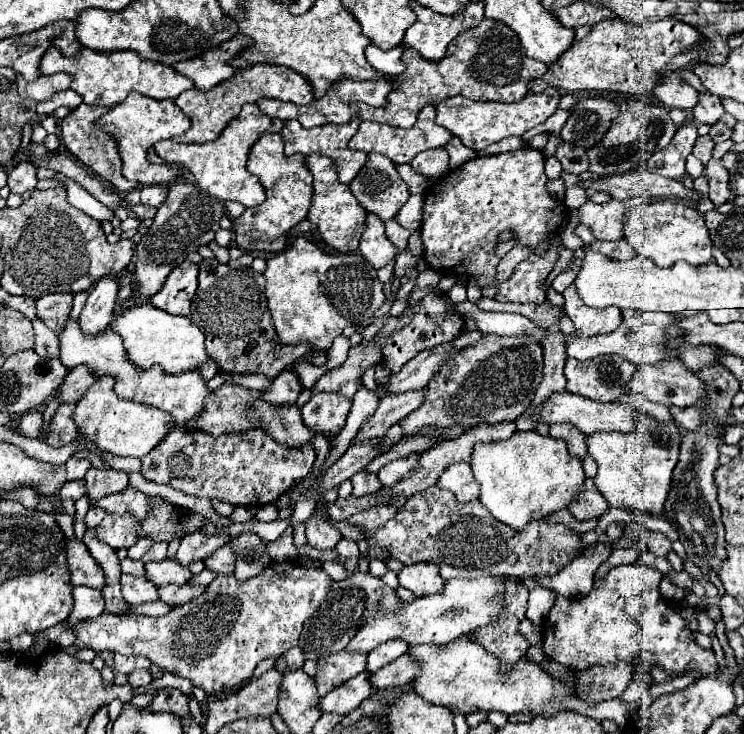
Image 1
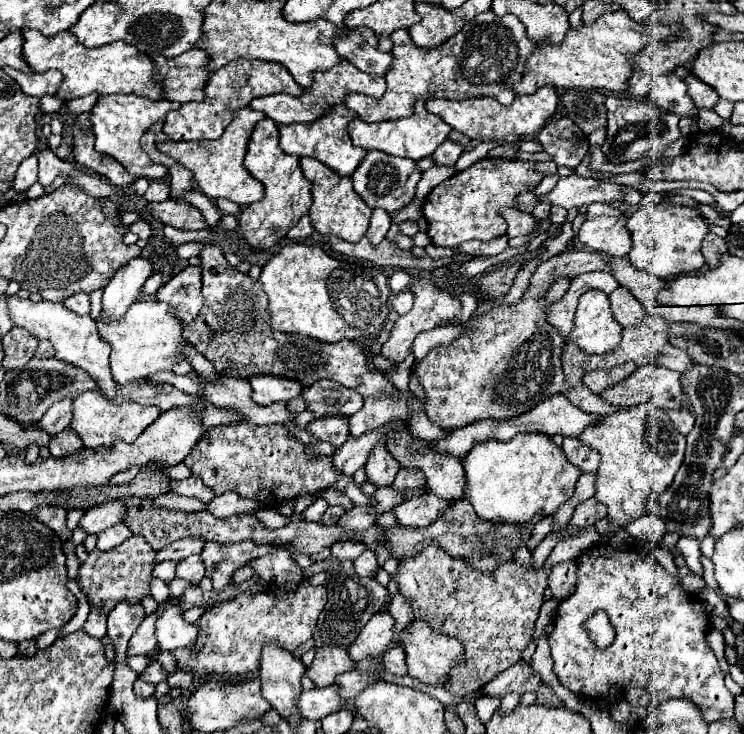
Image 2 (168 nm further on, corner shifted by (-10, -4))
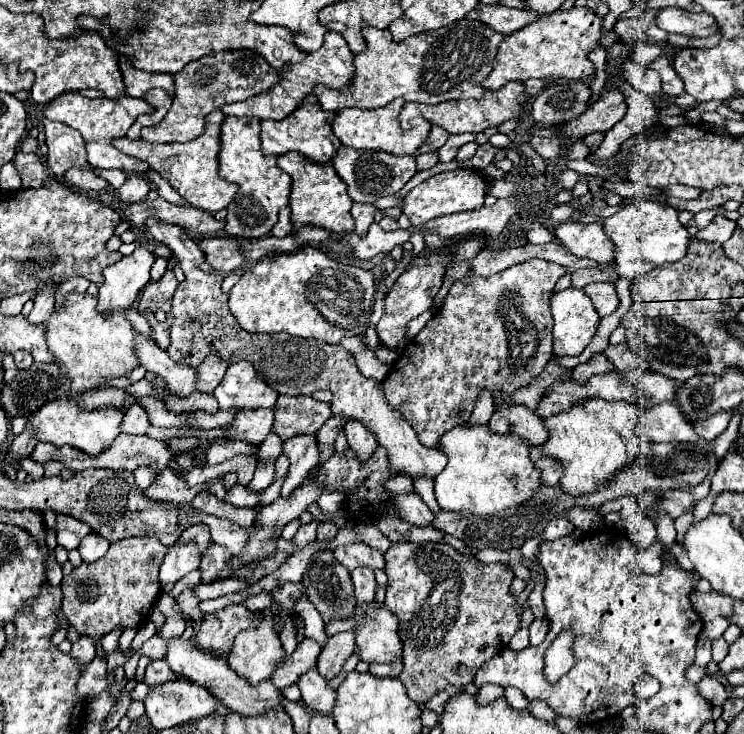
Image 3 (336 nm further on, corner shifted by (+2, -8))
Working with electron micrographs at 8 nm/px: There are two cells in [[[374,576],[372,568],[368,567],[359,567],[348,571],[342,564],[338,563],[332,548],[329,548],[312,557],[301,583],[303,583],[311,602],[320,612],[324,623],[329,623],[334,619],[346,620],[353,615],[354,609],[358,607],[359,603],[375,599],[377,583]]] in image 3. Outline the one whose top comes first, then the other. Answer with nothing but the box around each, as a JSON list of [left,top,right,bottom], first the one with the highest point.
[[301,548,358,623],[350,568,377,604]]

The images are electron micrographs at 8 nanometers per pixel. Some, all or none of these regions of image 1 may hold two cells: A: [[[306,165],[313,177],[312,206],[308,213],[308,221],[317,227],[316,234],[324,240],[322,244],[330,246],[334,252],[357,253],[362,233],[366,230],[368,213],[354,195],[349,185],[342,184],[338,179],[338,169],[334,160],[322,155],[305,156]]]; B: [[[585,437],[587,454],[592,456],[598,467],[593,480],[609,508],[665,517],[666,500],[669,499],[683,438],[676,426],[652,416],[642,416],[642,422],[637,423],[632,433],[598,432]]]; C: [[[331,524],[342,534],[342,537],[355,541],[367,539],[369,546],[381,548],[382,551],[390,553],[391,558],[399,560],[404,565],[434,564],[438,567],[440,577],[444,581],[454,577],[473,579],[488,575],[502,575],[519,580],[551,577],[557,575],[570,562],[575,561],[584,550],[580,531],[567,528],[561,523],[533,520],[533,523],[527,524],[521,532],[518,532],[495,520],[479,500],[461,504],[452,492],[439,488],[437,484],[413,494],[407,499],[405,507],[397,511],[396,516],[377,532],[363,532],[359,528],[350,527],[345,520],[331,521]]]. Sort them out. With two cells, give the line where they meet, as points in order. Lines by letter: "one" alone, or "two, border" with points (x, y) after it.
A: one
B: one
C: one

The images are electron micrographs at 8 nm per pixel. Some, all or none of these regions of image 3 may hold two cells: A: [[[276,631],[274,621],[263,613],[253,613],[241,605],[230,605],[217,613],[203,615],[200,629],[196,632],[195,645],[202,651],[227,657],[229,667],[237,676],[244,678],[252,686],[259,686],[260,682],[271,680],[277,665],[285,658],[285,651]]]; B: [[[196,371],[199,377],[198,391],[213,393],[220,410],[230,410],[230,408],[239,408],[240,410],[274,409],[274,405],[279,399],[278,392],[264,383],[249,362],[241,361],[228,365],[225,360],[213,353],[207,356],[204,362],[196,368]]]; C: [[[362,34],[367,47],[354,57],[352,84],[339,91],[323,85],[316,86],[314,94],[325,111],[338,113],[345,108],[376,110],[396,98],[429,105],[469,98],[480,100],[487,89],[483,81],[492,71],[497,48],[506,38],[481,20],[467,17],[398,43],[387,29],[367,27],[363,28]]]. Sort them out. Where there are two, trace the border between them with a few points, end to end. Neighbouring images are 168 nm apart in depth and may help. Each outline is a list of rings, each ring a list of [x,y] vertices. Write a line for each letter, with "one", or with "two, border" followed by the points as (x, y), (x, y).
A: two, border (258, 614), (256, 616), (257, 622), (240, 631), (232, 640), (231, 649), (227, 657)
B: two, border (229, 365), (214, 388), (213, 393)
C: one

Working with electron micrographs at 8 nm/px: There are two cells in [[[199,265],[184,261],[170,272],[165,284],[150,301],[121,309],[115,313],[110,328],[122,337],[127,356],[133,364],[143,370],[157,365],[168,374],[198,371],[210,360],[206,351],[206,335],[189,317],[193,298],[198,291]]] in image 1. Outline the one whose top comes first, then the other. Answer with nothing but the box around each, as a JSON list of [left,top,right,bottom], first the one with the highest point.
[[149,261,199,315],[110,301,210,374]]

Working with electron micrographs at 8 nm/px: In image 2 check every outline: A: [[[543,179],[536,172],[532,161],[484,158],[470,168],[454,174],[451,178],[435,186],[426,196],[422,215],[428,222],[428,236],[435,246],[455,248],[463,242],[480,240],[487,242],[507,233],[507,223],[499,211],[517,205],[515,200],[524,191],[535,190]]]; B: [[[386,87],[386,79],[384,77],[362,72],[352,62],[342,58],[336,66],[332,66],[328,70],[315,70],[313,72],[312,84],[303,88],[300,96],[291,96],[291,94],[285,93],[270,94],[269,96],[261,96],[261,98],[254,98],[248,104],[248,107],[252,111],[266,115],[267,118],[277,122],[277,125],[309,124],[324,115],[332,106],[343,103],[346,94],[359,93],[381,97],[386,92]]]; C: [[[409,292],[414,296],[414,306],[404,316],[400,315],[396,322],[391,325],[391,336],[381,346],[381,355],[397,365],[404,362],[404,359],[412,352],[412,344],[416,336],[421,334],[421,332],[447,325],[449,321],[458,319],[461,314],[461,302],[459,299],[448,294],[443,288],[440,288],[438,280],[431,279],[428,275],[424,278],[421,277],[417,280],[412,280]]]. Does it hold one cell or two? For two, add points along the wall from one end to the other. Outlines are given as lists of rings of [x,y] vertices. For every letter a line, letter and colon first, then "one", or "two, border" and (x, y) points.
A: one
B: one
C: one

